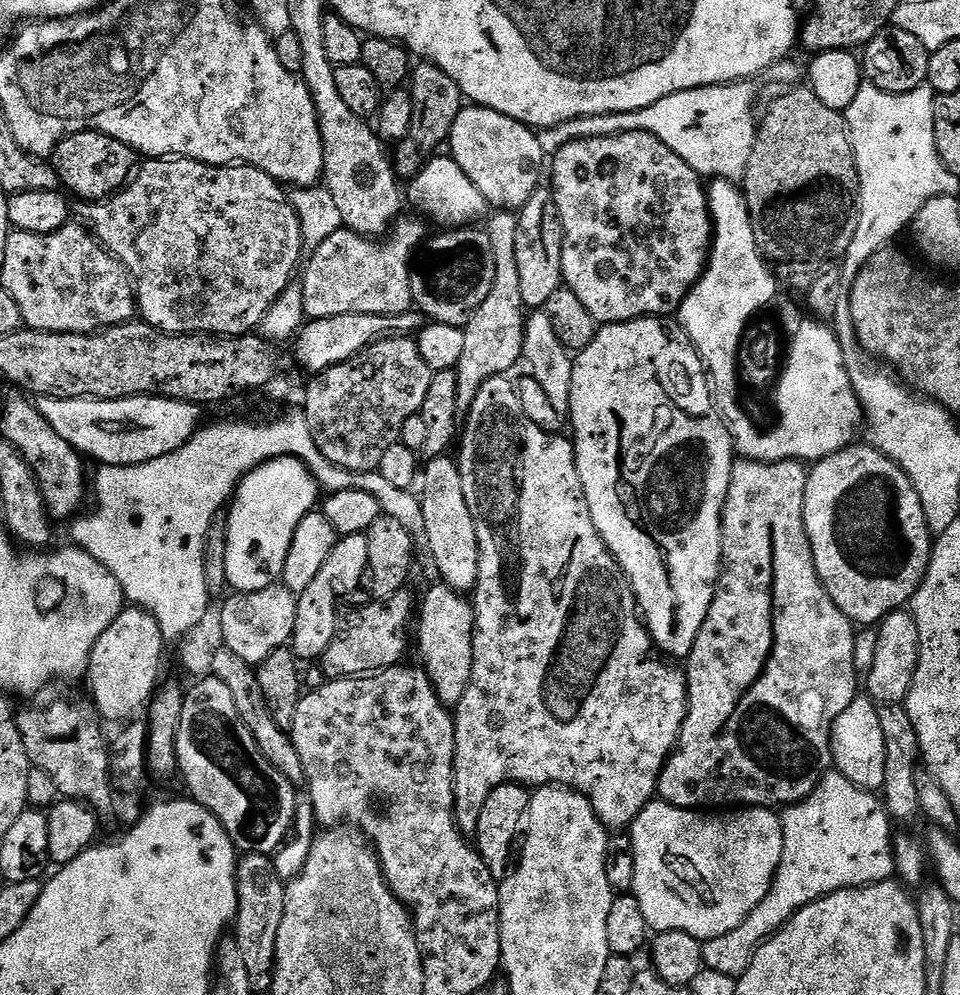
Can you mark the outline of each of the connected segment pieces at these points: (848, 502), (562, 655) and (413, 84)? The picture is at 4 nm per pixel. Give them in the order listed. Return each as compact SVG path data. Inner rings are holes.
M846 447L811 465L804 521L812 543L816 572L832 600L857 625L876 626L885 616L903 609L919 590L932 561L934 533L928 528L922 498L918 498L918 490L914 490L914 482L910 482L906 473L877 448L856 447ZM819 504L828 508L824 517L816 516Z
M507 375L495 376L486 382L486 386L482 386L482 390L478 390L478 398L474 400L474 406L467 409L466 419L462 424L462 444L464 440L464 449L458 455L458 463L460 473L462 474L462 486L466 490L466 506L470 506L470 514L474 518L474 526L478 530L478 546L480 547L480 566L478 568L478 582L474 593L474 607L476 609L476 633L472 636L474 642L474 666L472 667L472 681L466 690L466 694L460 699L460 703L455 705L454 719L456 722L456 757L454 758L454 774L456 775L456 824L460 827L461 832L465 836L472 838L476 835L476 827L478 826L478 814L482 814L482 806L486 802L486 798L490 798L490 794L498 786L507 784L522 784L525 786L543 786L546 784L562 784L565 788L575 788L581 792L583 796L587 796L591 800L596 813L600 815L600 821L612 830L624 830L632 825L638 818L638 814L642 809L652 803L657 795L660 786L660 775L667 763L669 756L672 755L677 747L680 739L680 731L684 725L684 719L688 713L688 677L683 671L680 672L676 668L671 668L663 659L655 660L651 656L654 652L652 638L648 632L648 626L642 619L642 613L639 603L636 599L636 591L632 589L632 583L628 581L628 576L620 568L620 563L612 556L612 552L608 549L606 542L600 537L598 530L594 524L594 518L590 512L590 506L586 500L584 487L582 486L582 478L578 474L578 466L576 465L576 446L575 443L567 435L553 434L542 430L538 426L534 426L534 422L530 422L530 418L526 418L526 414L520 405L520 394L515 383L508 381Z
M427 62L417 63L413 67L410 73L410 91L414 102L414 122L408 137L395 145L396 156L394 152L394 167L400 178L419 175L424 165L441 151L439 148L449 143L454 122L466 106L466 97L460 91L458 82L454 82L454 78L446 74L446 70Z

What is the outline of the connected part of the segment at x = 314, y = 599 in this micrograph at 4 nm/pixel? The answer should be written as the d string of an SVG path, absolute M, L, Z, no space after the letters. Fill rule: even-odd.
M367 535L339 537L326 566L322 566L322 570L318 572L318 578L314 578L314 582L310 582L310 586L304 592L299 593L296 602L296 621L290 641L290 647L296 653L297 660L301 662L319 661L326 646L330 646L338 630L336 603L339 602L340 596L354 591L359 586L360 579L365 579L368 570L367 541Z

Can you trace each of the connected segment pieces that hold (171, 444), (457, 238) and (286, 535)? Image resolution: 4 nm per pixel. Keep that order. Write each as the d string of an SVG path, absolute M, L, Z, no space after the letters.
M41 396L35 401L35 406L77 452L107 467L128 467L168 456L195 436L203 412L199 405L157 396L131 396L118 400Z
M460 227L455 230L444 230L441 236L425 239L417 251L412 266L412 299L415 307L429 321L437 324L449 324L455 328L463 328L468 319L486 302L486 294L490 294L490 286L494 286L494 246L490 246L487 231L479 227Z
M296 456L268 460L244 476L227 509L228 537L224 540L224 576L233 593L266 590L283 577L294 532L321 496L316 477Z

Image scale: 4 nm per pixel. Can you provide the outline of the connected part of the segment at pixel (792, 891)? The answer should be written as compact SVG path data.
M830 770L822 778L822 782L815 791L807 797L807 799L797 804L790 804L783 809L780 816L780 825L784 831L784 849L782 850L782 862L778 866L778 870L774 874L774 882L770 886L770 890L766 894L766 898L762 898L762 902L758 902L758 906L752 911L741 924L734 930L730 930L730 934L722 934L713 940L703 941L704 945L704 967L710 970L718 970L718 974L726 974L727 976L739 977L746 974L746 970L750 966L750 962L754 958L756 949L769 940L775 932L779 932L786 922L790 922L790 918L794 918L794 914L798 914L798 910L802 910L807 904L813 904L816 900L821 900L823 896L828 896L831 892L836 892L839 888L863 888L866 884L880 884L884 880L893 879L896 872L896 857L894 855L894 827L893 821L888 815L883 799L876 792L868 792L865 789L860 789L858 786L850 782L850 779L844 777L837 770Z

